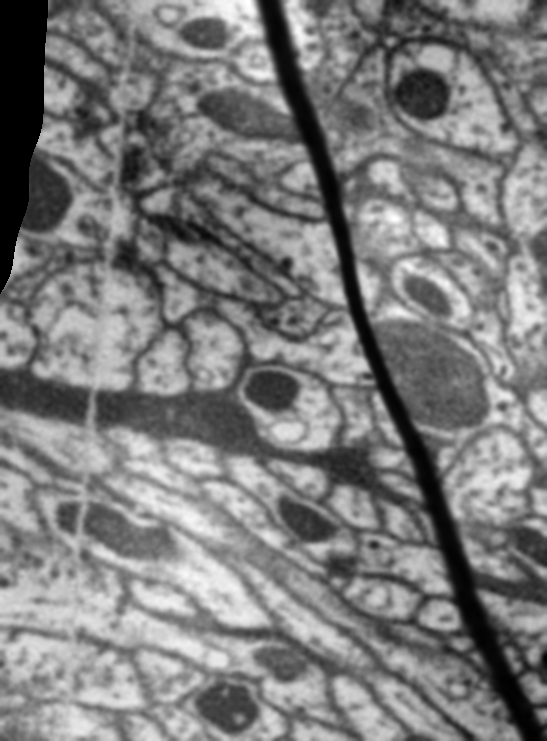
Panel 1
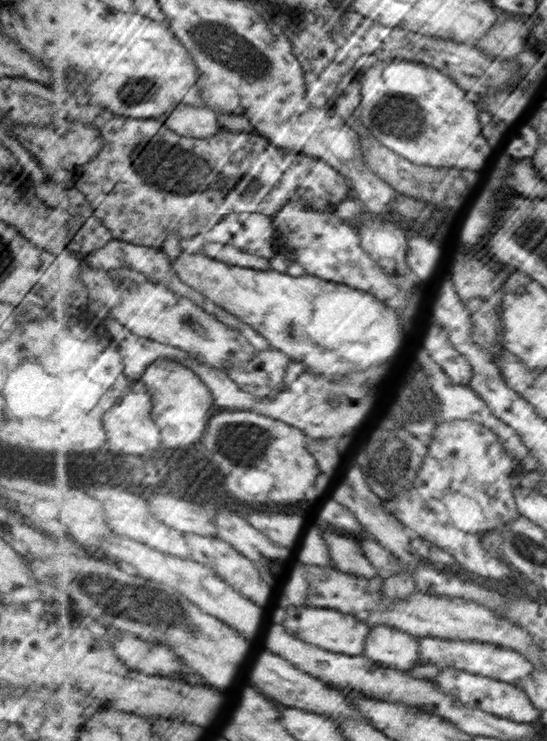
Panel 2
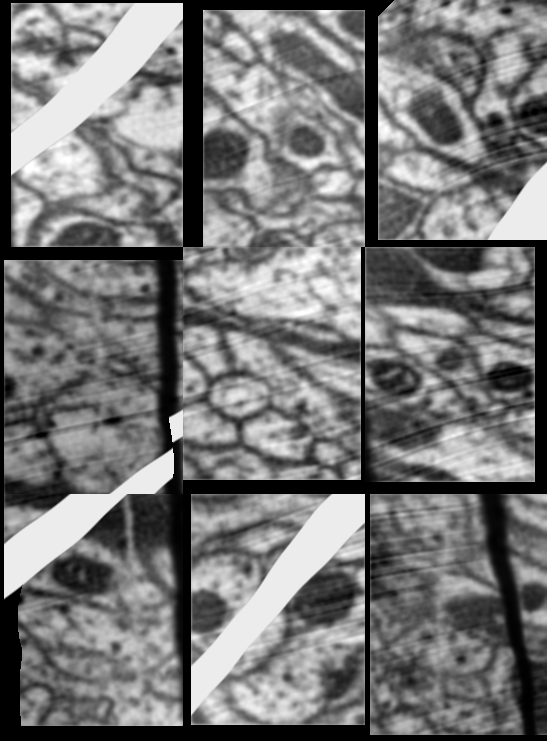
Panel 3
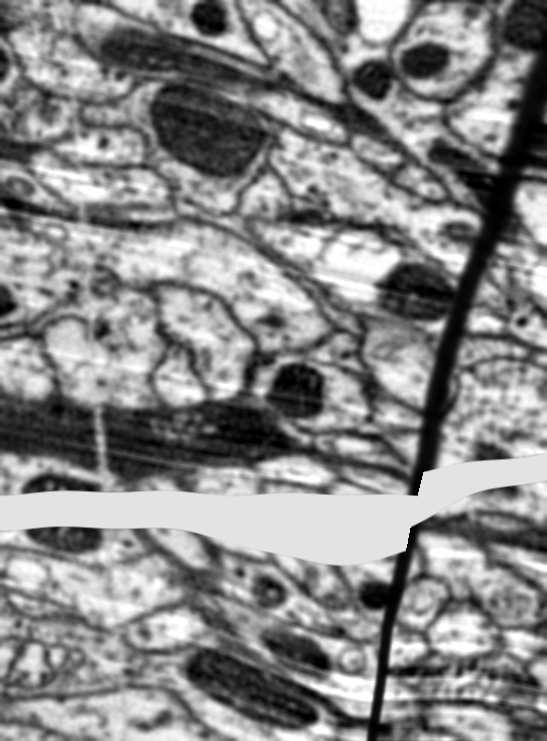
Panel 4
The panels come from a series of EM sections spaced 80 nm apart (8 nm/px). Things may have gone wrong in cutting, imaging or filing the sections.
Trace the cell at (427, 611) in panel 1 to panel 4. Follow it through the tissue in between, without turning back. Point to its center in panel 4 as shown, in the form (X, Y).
(461, 629)

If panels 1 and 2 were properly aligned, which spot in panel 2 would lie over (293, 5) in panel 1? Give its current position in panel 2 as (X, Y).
(263, 31)

